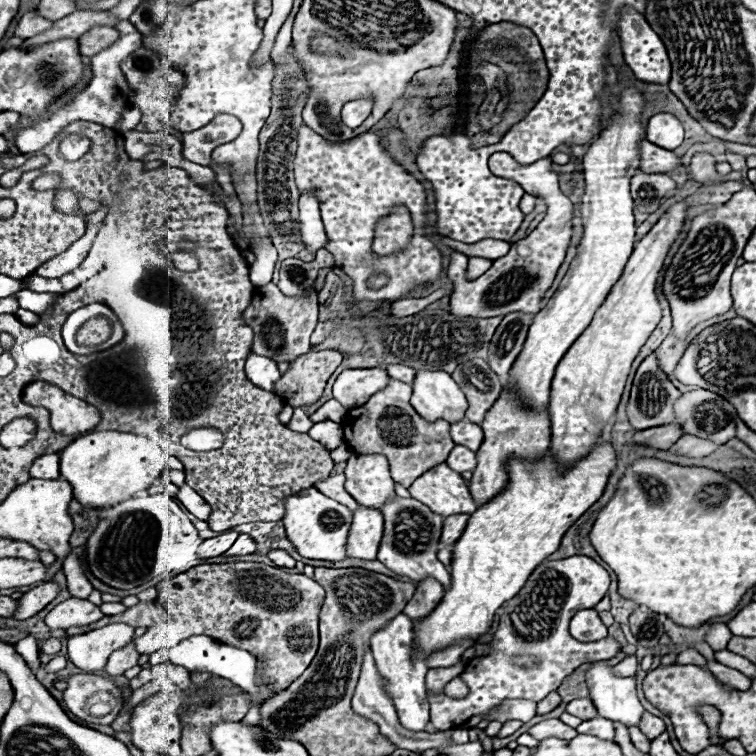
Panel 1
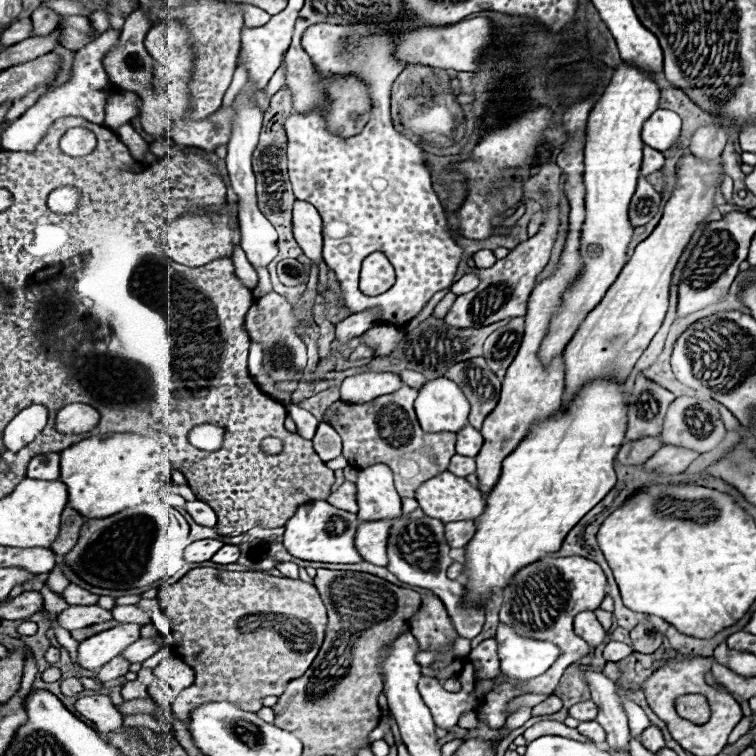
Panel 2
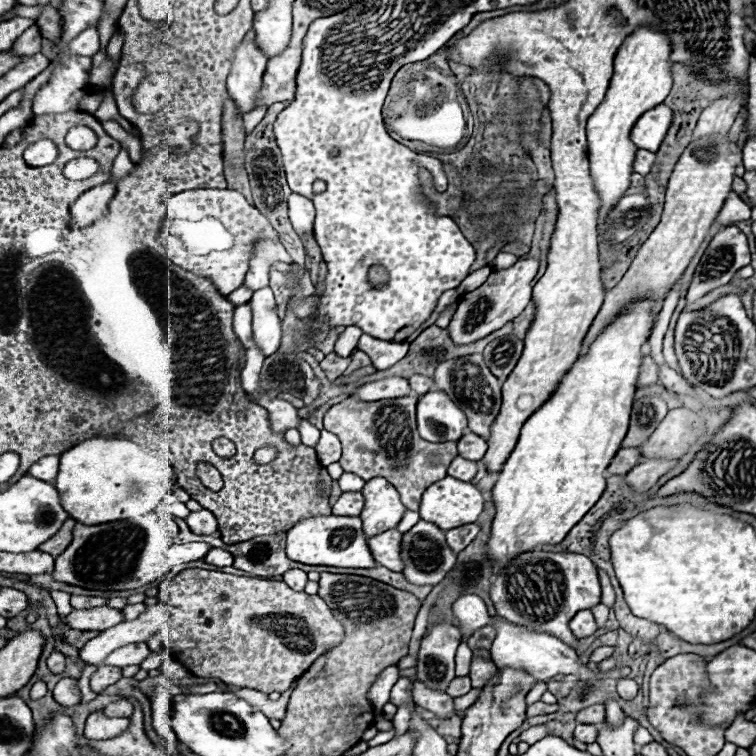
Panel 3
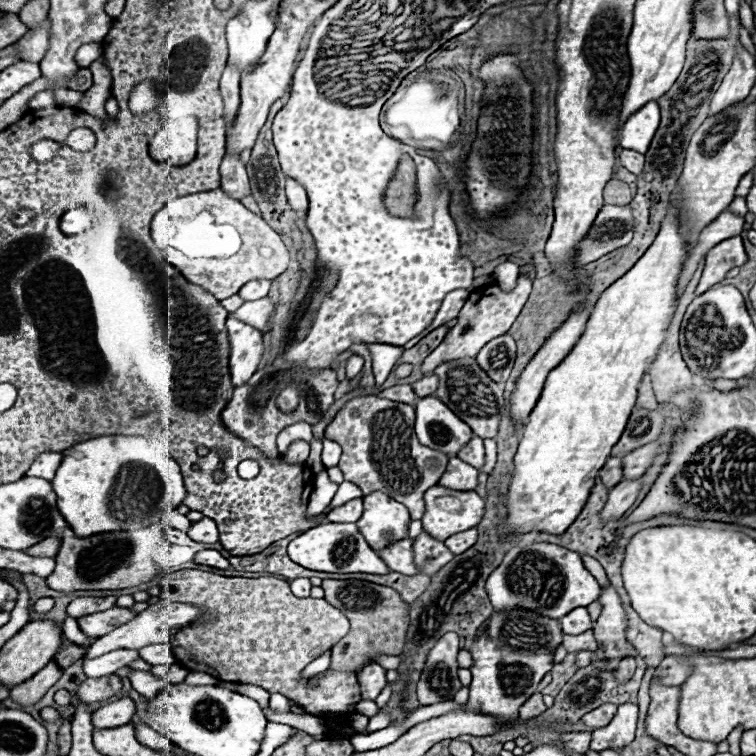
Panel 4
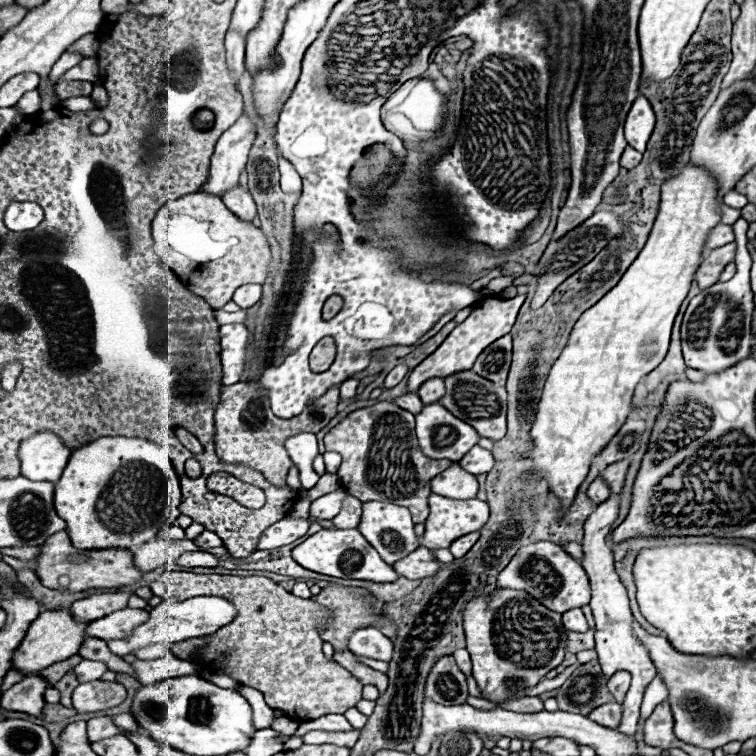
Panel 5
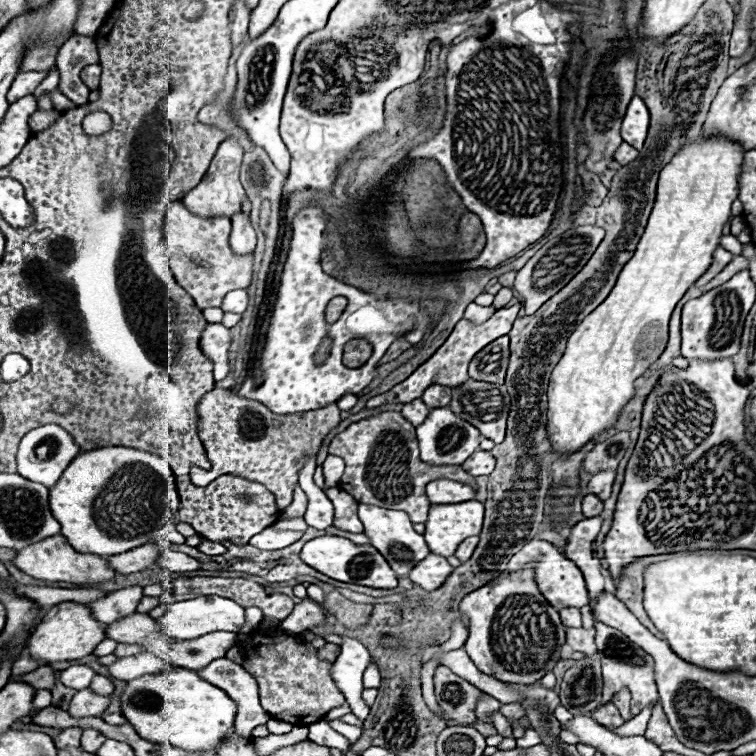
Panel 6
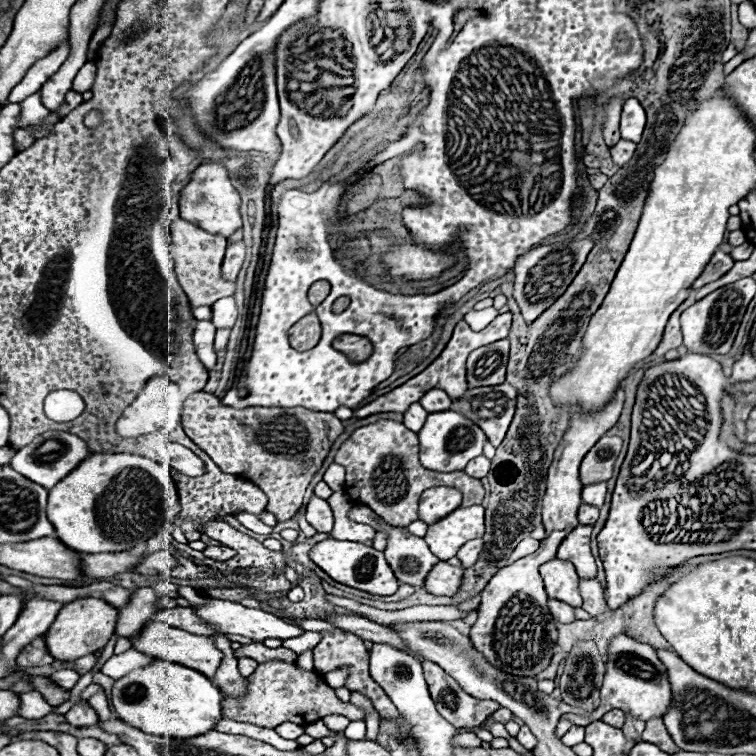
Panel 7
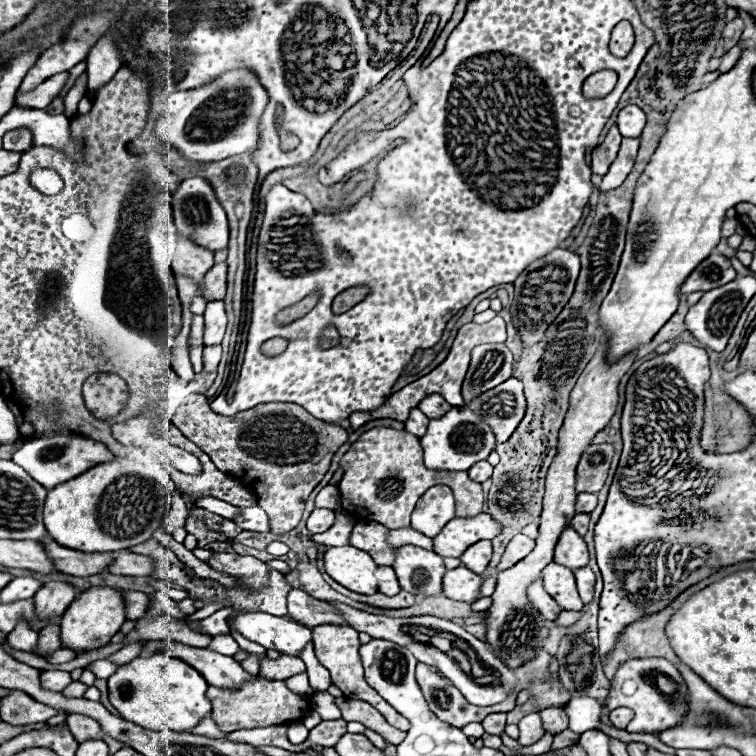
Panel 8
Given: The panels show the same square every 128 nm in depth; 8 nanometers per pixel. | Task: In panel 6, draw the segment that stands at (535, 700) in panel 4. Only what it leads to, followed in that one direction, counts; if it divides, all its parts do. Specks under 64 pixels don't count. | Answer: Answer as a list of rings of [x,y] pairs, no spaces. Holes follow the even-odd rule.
[[[502,704],[502,706],[500,706],[500,712],[502,712],[508,720],[512,720],[512,718],[522,718],[522,716],[524,716],[524,708],[522,708],[520,704]]]

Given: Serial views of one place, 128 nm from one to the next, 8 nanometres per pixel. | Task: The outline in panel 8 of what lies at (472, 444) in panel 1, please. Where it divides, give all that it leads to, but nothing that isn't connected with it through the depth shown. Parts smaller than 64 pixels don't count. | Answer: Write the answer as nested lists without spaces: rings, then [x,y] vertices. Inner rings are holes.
[[[484,460],[484,462],[476,462],[470,470],[468,470],[468,476],[472,478],[472,480],[476,480],[476,482],[484,482],[484,480],[488,480],[490,476],[492,476],[492,466]]]

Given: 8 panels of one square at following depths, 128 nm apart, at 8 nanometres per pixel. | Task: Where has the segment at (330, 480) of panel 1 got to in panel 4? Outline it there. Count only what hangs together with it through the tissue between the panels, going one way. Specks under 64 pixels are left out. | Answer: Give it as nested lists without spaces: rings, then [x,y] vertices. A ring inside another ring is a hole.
[[[354,498],[352,502],[346,502],[344,506],[330,510],[326,518],[330,522],[356,522],[362,514],[362,498]]]

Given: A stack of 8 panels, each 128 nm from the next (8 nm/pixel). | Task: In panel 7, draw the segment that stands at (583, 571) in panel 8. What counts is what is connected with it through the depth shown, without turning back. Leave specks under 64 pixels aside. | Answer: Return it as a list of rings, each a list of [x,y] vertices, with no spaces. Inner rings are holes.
[[[580,580],[580,592],[584,598],[584,610],[592,614],[592,618],[600,618],[604,612],[608,612],[606,604],[606,592],[600,586],[598,580]]]

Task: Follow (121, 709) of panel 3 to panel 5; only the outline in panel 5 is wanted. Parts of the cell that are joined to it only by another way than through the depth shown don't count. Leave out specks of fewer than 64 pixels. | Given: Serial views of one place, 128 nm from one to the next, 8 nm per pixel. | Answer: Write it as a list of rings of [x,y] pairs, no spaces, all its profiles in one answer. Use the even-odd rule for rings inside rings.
[[[96,716],[88,720],[88,738],[90,742],[96,742],[100,738],[110,738],[112,734],[122,732],[114,722],[112,716]]]

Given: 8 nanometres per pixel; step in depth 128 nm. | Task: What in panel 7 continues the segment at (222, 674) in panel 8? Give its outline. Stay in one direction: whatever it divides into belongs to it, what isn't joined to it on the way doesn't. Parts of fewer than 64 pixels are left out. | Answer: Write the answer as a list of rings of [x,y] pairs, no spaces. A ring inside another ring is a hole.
[[[150,620],[144,624],[144,628],[130,638],[132,646],[152,658],[160,658],[160,660],[168,660],[168,662],[176,662],[182,666],[188,666],[192,670],[200,670],[200,674],[212,678],[218,664],[222,662],[222,652],[212,644],[212,640],[216,640],[216,636],[196,636],[190,634],[186,630],[178,630],[174,626],[168,626],[160,620]]]

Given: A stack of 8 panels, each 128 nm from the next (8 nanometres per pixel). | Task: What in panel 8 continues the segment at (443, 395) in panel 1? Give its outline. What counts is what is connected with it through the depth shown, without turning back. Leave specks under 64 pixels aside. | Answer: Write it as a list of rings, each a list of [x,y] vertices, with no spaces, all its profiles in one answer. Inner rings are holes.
[[[452,408],[444,418],[432,418],[428,424],[426,434],[420,438],[424,448],[424,464],[432,470],[448,470],[448,472],[464,472],[472,464],[486,460],[488,454],[494,450],[496,440],[480,414],[462,408]]]

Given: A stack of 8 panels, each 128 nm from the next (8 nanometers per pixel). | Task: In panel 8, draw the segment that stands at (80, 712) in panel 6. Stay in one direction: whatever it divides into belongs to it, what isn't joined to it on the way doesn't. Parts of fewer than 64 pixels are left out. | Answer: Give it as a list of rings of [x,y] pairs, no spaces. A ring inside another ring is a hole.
[[[68,714],[66,718],[66,724],[70,728],[70,732],[74,734],[74,738],[78,742],[84,742],[84,740],[92,740],[92,738],[98,738],[100,736],[100,724],[88,716],[82,716],[82,714]]]

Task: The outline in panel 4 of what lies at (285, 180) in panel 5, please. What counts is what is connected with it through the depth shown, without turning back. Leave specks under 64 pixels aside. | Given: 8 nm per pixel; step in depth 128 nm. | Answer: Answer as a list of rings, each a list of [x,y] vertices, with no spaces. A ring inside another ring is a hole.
[[[292,178],[286,180],[286,196],[288,196],[288,204],[292,206],[292,210],[302,212],[302,214],[308,212],[306,192],[304,192],[304,188],[302,188],[296,180],[292,180]]]

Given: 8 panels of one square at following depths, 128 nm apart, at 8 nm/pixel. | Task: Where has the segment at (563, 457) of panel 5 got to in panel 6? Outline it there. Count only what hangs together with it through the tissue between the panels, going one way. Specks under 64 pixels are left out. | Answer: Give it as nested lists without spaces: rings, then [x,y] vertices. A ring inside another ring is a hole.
[[[724,138],[696,140],[686,144],[668,162],[658,180],[658,194],[648,218],[646,230],[638,242],[634,256],[622,268],[612,294],[596,308],[584,322],[576,326],[570,334],[566,352],[550,374],[548,382],[548,440],[552,442],[552,452],[574,452],[588,444],[592,438],[610,430],[622,408],[634,396],[634,382],[660,358],[668,342],[668,322],[678,300],[686,290],[708,270],[712,254],[720,244],[722,226],[730,218],[730,206],[738,198],[738,176],[742,172],[744,150]]]

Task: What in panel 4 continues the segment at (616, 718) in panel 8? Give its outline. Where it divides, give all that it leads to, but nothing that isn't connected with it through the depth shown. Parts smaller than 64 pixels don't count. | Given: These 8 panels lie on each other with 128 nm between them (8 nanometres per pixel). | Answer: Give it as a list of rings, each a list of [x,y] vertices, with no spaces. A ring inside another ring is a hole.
[[[602,704],[602,706],[598,706],[596,710],[584,714],[584,716],[582,716],[582,722],[584,722],[586,726],[592,726],[592,728],[606,726],[606,724],[612,720],[614,714],[616,714],[616,704]]]

